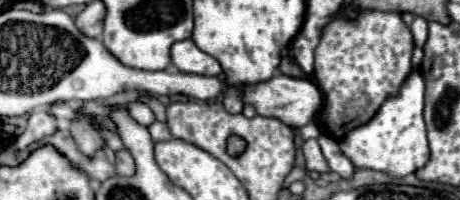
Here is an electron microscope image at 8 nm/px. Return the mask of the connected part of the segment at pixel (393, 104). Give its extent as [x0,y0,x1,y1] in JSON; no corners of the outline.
[339,70,431,176]

